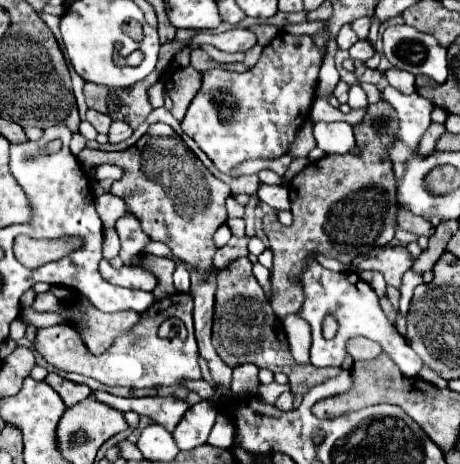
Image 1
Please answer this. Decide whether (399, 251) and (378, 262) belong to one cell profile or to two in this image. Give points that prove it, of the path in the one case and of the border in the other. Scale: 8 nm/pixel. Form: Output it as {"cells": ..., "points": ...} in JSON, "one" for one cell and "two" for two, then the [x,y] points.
{"cells":"one","points":[[390,264]]}

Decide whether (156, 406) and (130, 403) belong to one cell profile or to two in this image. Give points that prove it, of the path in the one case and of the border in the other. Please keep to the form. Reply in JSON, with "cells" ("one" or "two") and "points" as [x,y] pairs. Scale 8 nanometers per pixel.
{"cells":"one","points":[[143,402]]}

